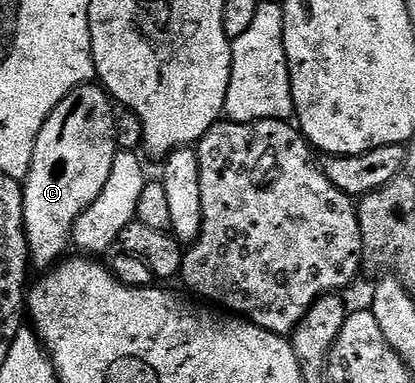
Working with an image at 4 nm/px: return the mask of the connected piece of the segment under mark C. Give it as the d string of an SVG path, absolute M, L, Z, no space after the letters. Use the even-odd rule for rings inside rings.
M88 84L65 96L65 100L53 108L49 120L45 120L33 148L31 167L22 183L23 219L32 267L54 267L68 253L75 221L95 203L111 179L117 165L116 117L111 95L102 85Z

